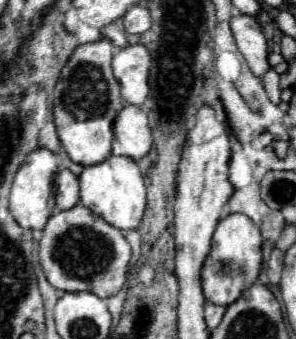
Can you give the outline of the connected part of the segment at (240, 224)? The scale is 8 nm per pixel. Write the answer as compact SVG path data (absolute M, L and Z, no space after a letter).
M230 214L218 222L210 254L202 268L202 290L208 302L230 306L246 288L250 288L260 274L262 252L260 252L260 228L244 214Z

